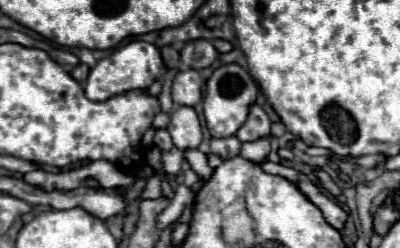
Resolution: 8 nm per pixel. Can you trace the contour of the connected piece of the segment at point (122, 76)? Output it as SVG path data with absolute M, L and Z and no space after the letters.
M142 40L128 42L128 44L120 46L116 52L112 52L110 56L102 58L90 70L90 76L84 84L86 96L94 102L104 102L108 98L112 98L116 94L122 94L122 92L128 92L128 90L146 90L156 80L162 66L164 66L164 62L162 62L160 50L154 44L142 42Z

